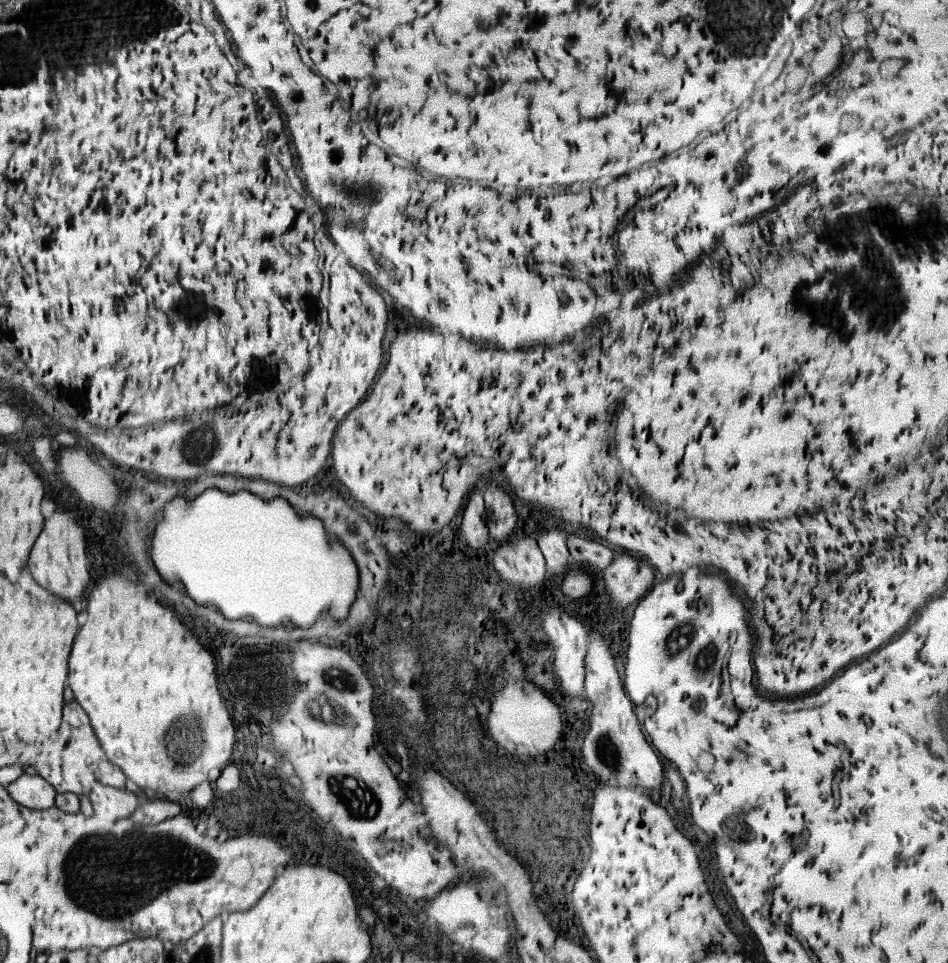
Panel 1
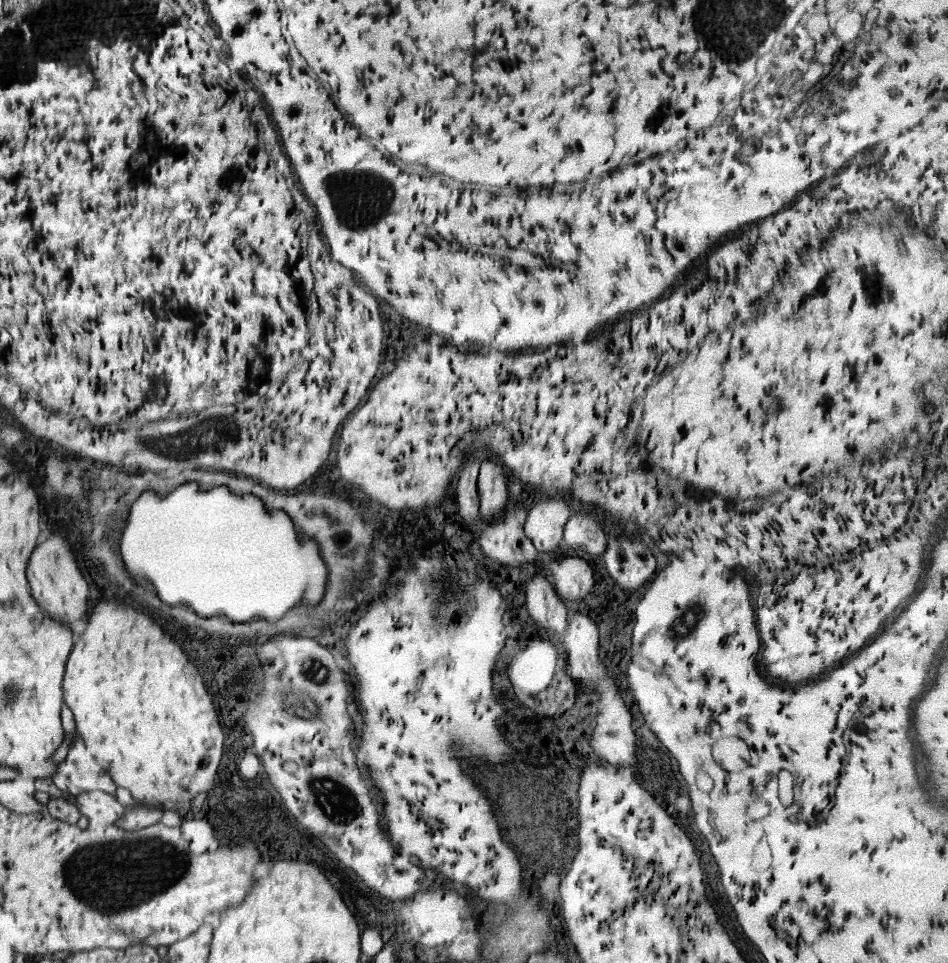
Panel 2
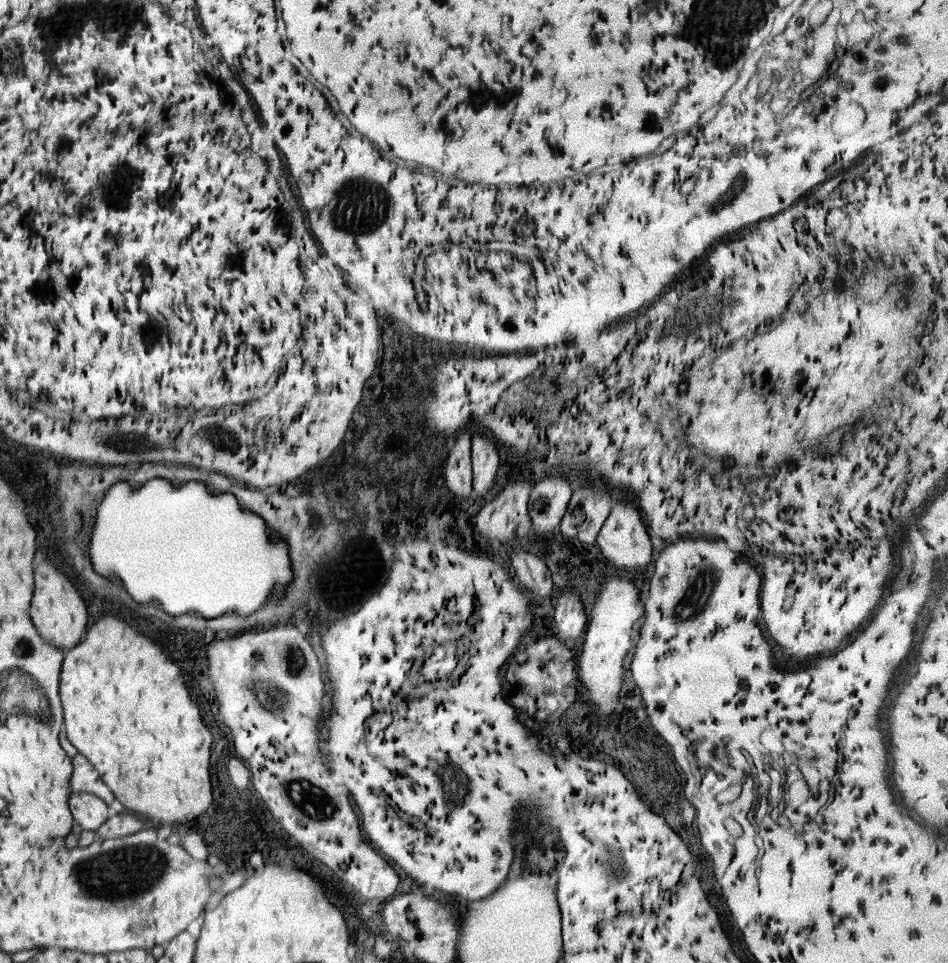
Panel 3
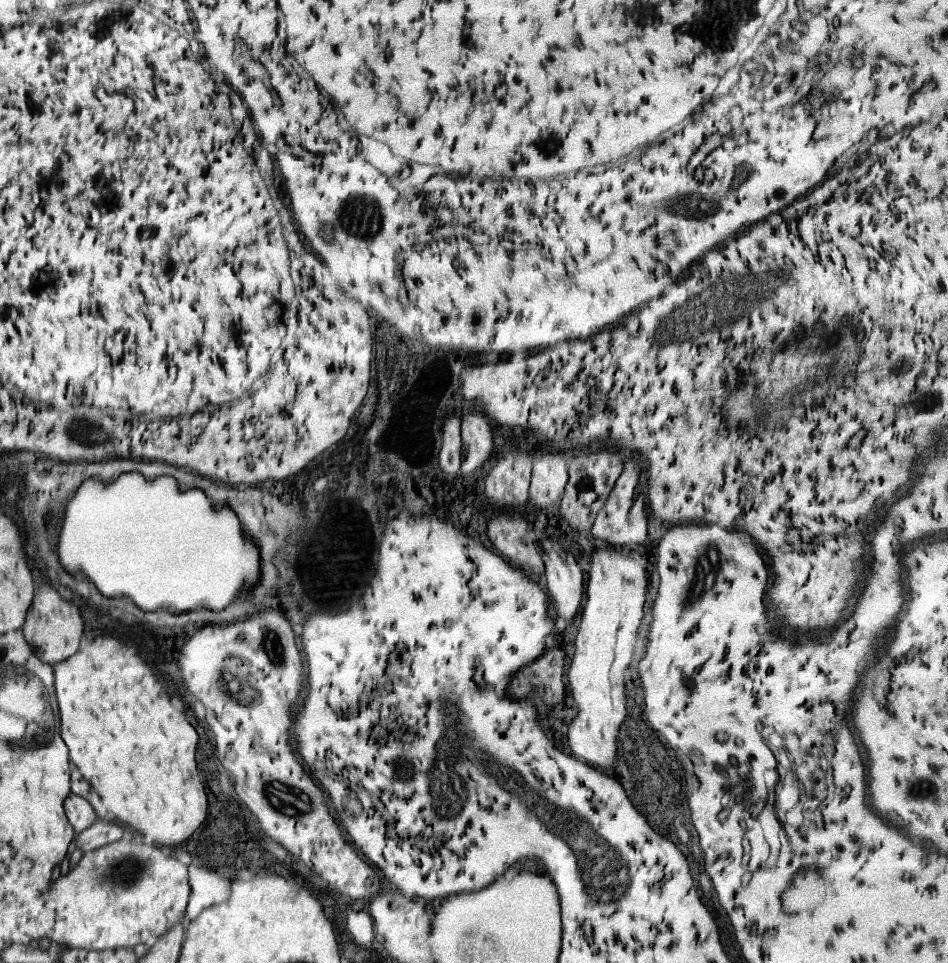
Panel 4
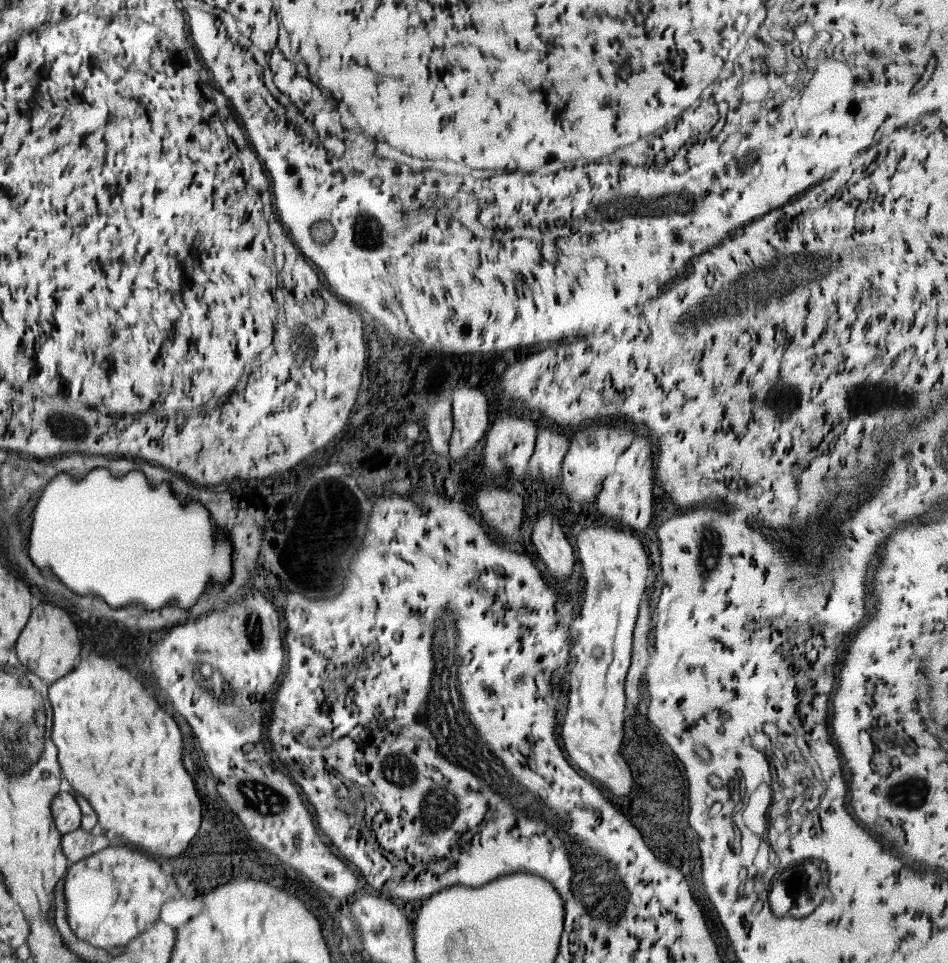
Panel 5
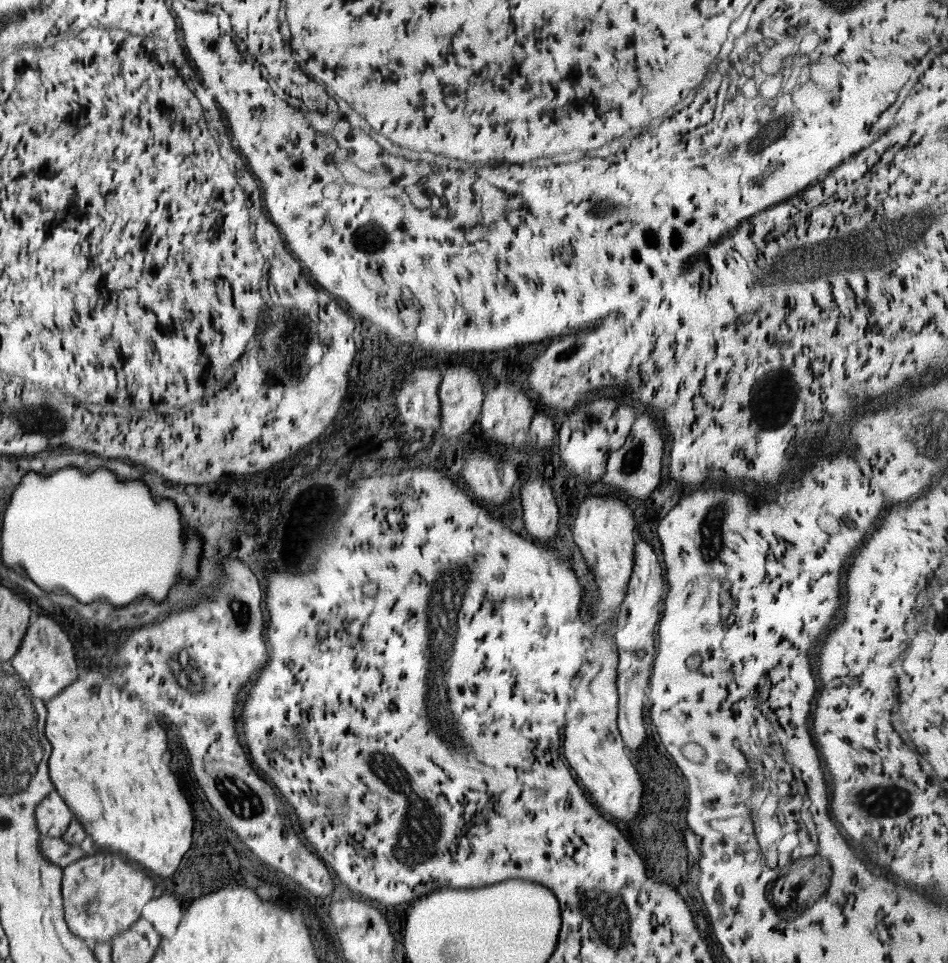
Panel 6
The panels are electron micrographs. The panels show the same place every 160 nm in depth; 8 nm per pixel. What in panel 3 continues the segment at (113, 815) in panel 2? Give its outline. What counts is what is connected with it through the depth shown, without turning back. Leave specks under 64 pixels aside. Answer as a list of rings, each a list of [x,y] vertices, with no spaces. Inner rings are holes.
[[[71,793],[69,796],[69,809],[83,830],[98,830],[109,819],[108,808],[105,800],[90,793]]]

